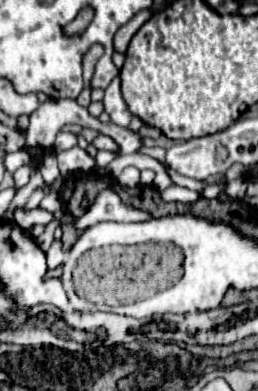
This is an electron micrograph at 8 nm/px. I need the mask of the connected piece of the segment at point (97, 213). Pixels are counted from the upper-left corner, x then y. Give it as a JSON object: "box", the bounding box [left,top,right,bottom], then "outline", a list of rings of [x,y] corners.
{"box":[76,190,150,228],"outline":[[[104,190],[100,196],[90,204],[90,208],[82,214],[82,218],[76,222],[78,228],[94,226],[98,222],[136,222],[136,220],[146,220],[150,218],[148,212],[136,210],[130,204],[124,204],[120,196],[113,190]]]}

